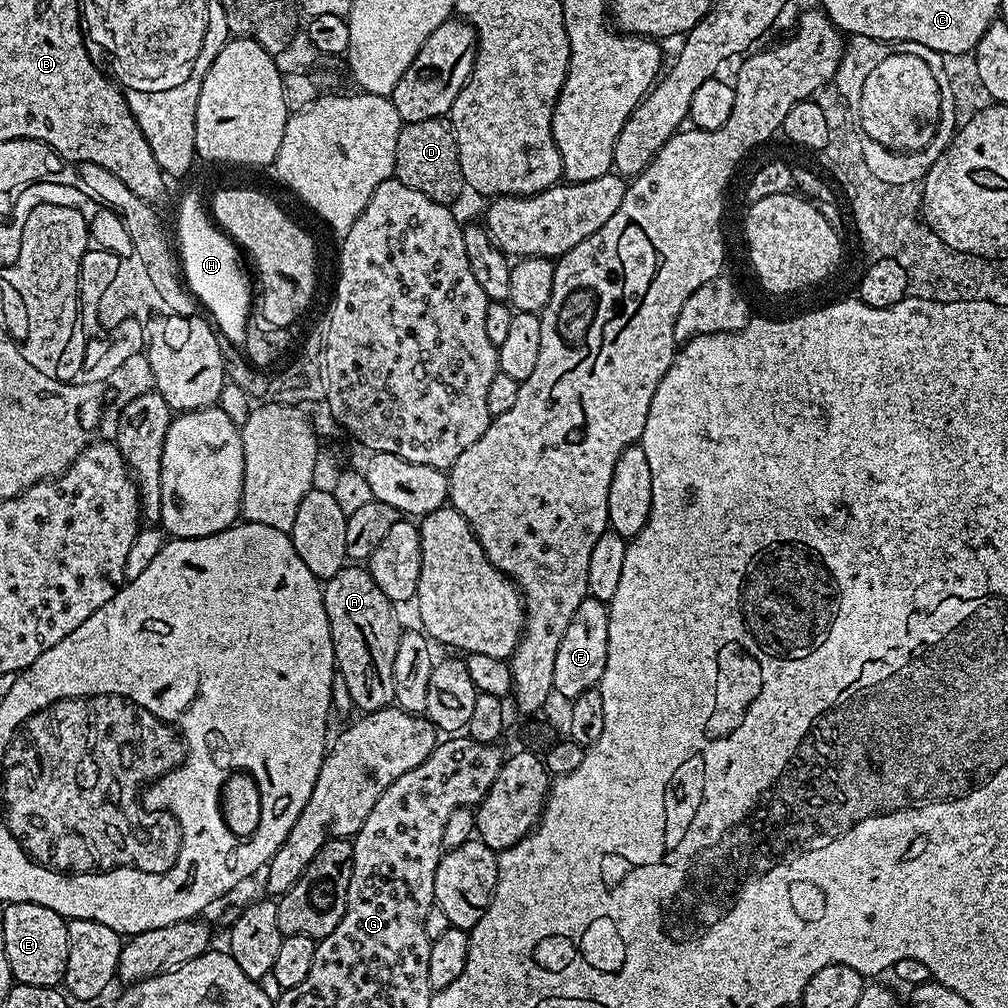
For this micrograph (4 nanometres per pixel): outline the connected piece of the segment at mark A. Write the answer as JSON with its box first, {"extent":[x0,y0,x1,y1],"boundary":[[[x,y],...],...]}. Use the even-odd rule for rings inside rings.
{"extent":[323,566,402,713],"boundary":[[[346,566],[338,570],[338,574],[334,574],[323,585],[323,589],[326,618],[330,622],[330,634],[334,642],[336,671],[342,673],[355,707],[361,713],[389,707],[394,701],[394,653],[398,651],[398,638],[402,631],[400,620],[396,617],[397,605],[386,598],[382,590],[378,590],[378,582],[374,582],[364,566]]]}

